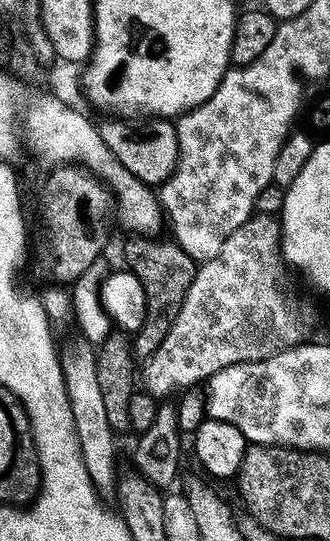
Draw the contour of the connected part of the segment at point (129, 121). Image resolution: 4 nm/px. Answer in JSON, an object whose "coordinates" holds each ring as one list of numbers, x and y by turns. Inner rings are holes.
{"coordinates":[[105,117,99,123,105,145,120,165,152,189,160,188,173,175,179,159,177,125,169,117]]}

